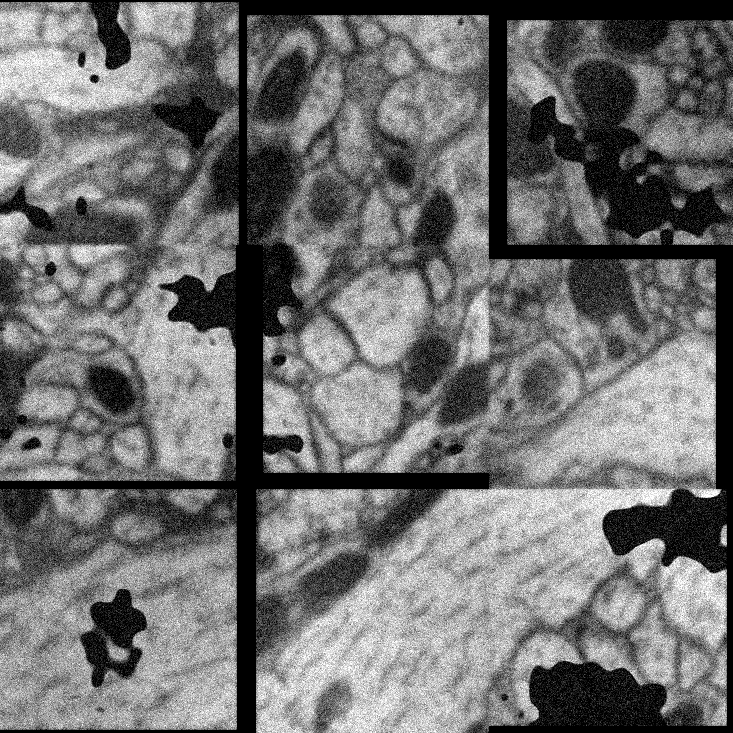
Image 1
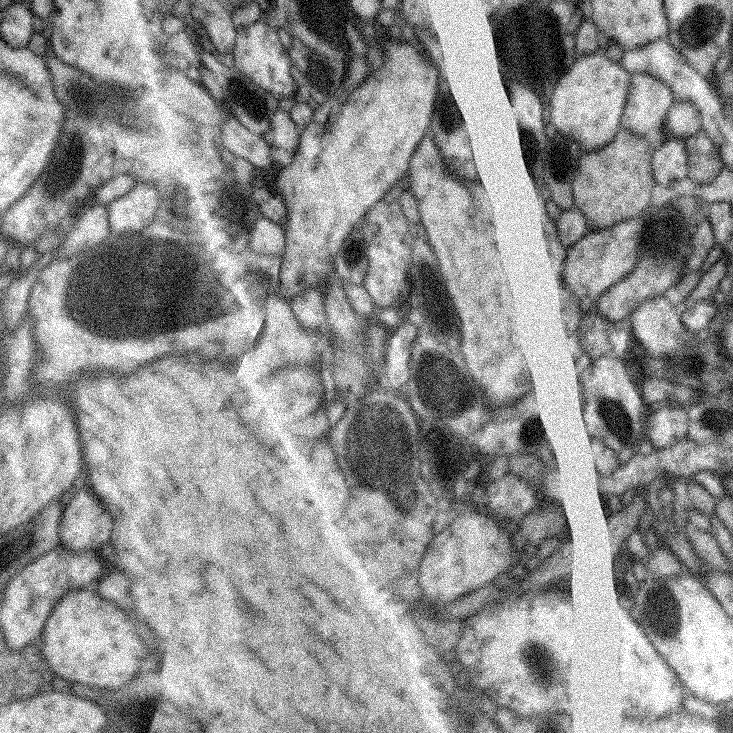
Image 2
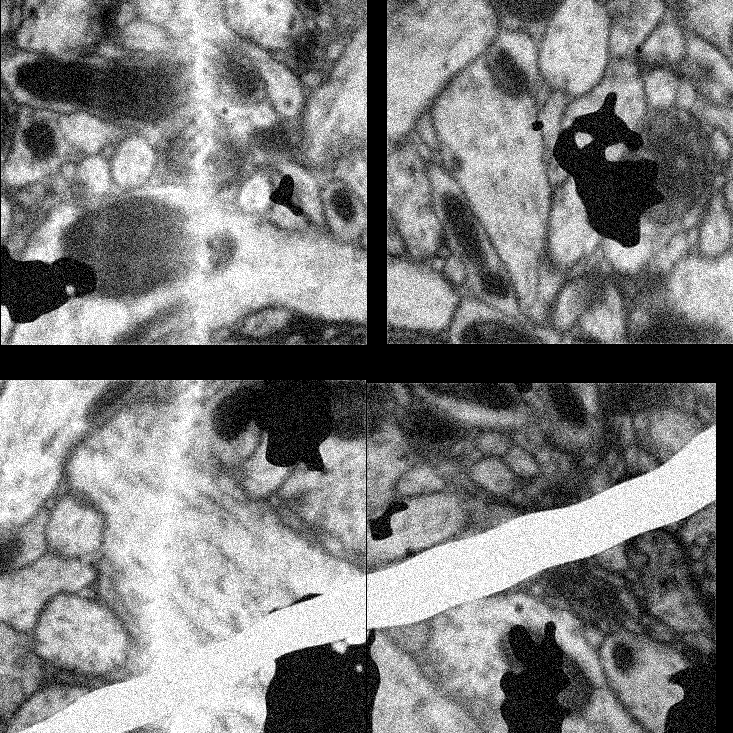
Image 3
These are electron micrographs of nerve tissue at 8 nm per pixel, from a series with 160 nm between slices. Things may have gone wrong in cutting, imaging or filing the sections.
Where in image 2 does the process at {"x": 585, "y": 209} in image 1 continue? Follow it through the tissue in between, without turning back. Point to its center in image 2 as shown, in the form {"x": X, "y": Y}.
{"x": 381, "y": 122}

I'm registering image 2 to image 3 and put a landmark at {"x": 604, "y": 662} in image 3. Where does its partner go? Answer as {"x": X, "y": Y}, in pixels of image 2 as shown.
{"x": 635, "y": 633}

